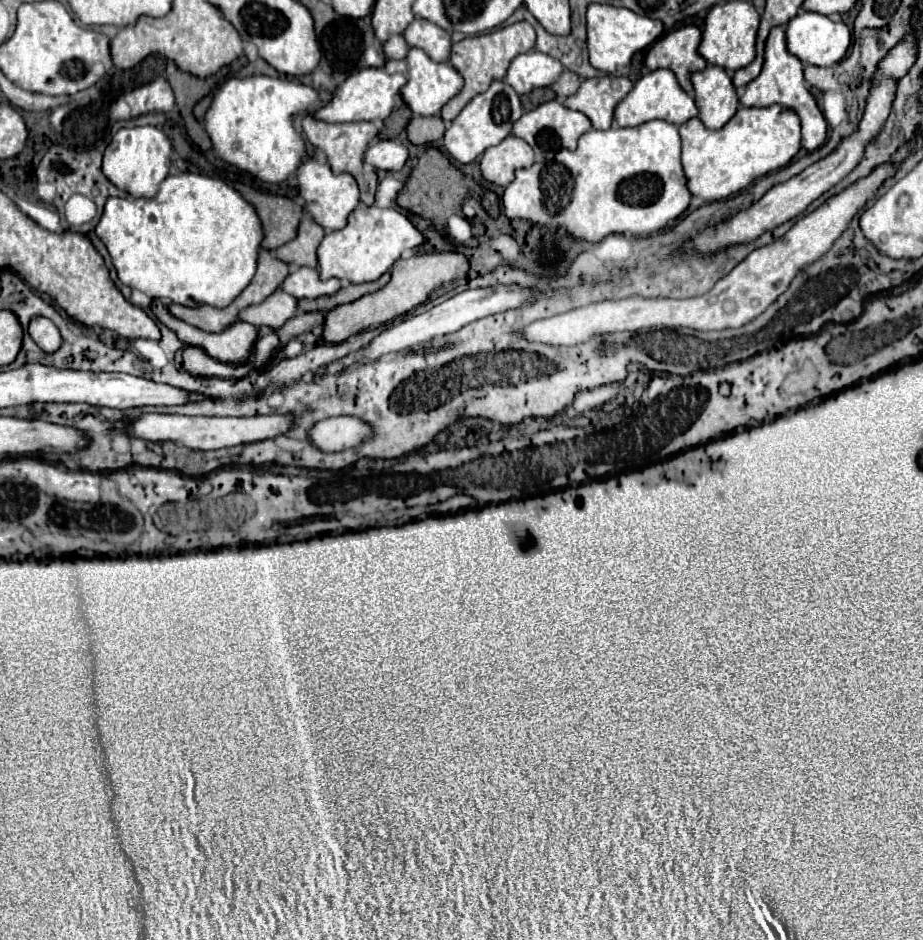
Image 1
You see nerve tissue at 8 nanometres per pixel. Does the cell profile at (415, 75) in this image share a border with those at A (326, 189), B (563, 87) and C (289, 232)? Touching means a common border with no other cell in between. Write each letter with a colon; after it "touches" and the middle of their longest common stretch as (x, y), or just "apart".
A: apart
B: apart
C: apart

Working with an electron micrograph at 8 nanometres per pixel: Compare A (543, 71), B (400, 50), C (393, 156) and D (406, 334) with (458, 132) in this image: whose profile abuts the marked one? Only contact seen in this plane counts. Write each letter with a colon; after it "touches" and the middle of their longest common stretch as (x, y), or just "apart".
A: touches (512, 88)
B: apart
C: apart
D: apart

